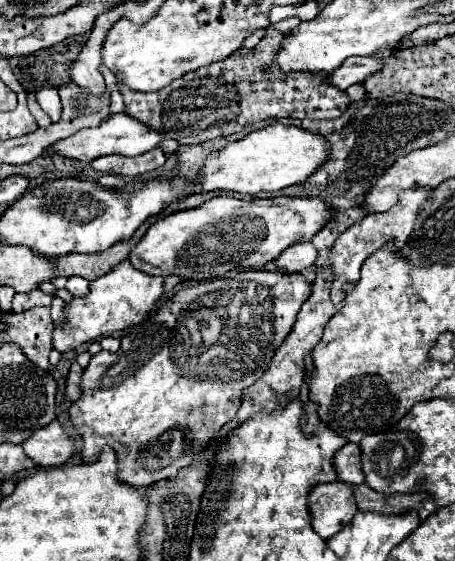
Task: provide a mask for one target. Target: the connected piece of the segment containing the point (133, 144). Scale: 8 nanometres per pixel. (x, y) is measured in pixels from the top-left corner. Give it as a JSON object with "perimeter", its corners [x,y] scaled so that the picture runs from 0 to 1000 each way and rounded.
{"perimeter":[[[244,203],[218,225],[182,228],[174,235],[165,235],[160,242],[121,253],[112,260],[112,267],[134,278],[147,278],[147,282],[200,289],[200,285],[209,285],[218,278],[235,278],[235,275],[305,278],[305,275],[319,275],[319,271],[345,264],[354,253],[358,253],[358,242],[349,235],[336,235],[336,228],[327,228],[323,221],[310,221],[301,210],[288,210],[284,203]]]}

